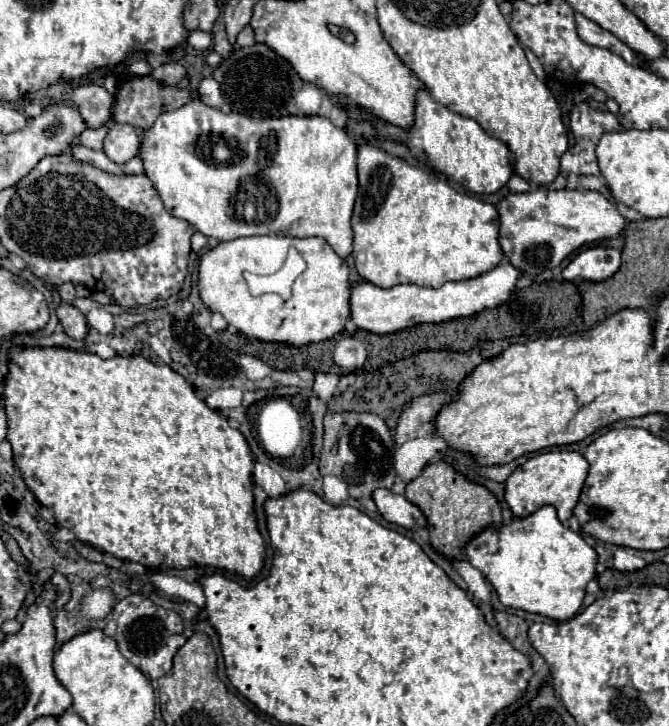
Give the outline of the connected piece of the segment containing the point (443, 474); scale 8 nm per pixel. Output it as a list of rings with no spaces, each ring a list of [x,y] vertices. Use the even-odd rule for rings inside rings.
[[[432,463],[428,465],[408,487],[406,487],[406,499],[414,503],[428,521],[428,539],[430,545],[448,559],[464,561],[464,545],[478,535],[486,527],[496,527],[502,523],[500,505],[496,497],[484,489],[482,485],[466,481],[460,473],[456,473],[446,463]]]

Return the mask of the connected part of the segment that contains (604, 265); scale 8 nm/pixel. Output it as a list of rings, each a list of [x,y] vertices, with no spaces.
[[[588,247],[580,251],[574,261],[566,265],[562,277],[566,281],[586,279],[586,281],[604,281],[620,269],[620,251],[612,247]]]

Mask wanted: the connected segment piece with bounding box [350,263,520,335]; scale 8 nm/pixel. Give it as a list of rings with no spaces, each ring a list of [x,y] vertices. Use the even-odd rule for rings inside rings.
[[[510,263],[498,265],[496,269],[466,281],[448,281],[440,289],[420,287],[420,285],[396,285],[390,289],[376,287],[368,281],[350,285],[350,319],[352,323],[370,333],[396,333],[406,327],[414,327],[418,323],[442,323],[456,317],[470,317],[480,313],[482,309],[498,307],[508,301],[514,285],[518,281],[520,271],[516,271]]]

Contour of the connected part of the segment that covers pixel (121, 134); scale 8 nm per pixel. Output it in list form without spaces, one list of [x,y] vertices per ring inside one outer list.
[[[116,123],[104,137],[104,153],[114,163],[126,163],[138,153],[140,139],[132,125]]]

